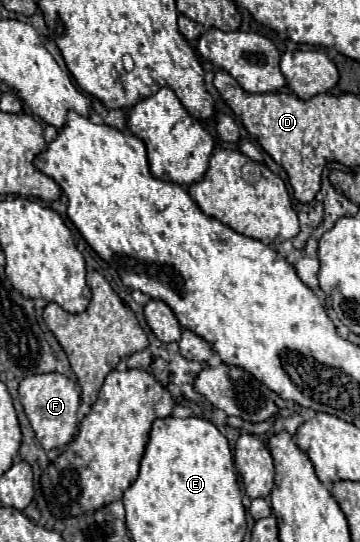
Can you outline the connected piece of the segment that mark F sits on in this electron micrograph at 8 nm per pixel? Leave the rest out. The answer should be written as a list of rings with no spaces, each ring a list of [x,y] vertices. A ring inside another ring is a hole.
[[[57,372],[27,376],[19,384],[19,400],[21,400],[21,404],[25,408],[25,414],[27,414],[31,426],[35,430],[37,440],[41,442],[41,446],[45,450],[65,448],[73,440],[73,436],[75,436],[77,428],[79,428],[77,408],[81,404],[79,390],[77,390],[73,380],[69,380],[67,376],[57,374]]]

